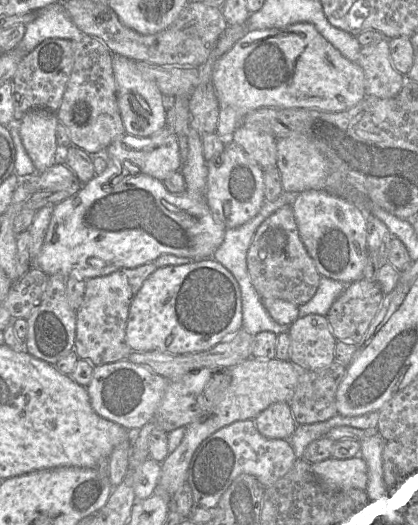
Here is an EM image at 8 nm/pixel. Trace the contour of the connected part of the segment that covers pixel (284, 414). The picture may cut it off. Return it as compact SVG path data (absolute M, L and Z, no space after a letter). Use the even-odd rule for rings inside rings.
M288 402L270 405L254 421L260 434L269 439L290 439L298 426Z

